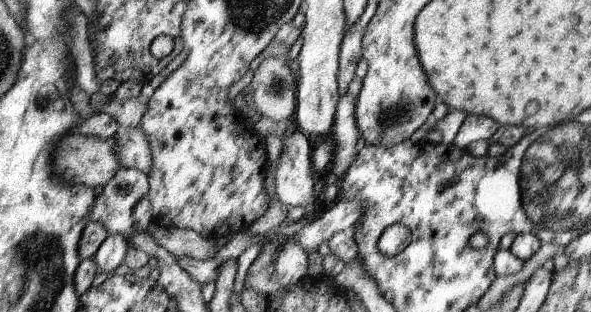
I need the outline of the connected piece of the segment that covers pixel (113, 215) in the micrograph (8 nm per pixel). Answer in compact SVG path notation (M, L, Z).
M120 167L92 206L90 223L102 223L110 235L124 235L132 244L138 244L138 234L130 234L134 226L133 210L148 191L149 180L145 172Z

